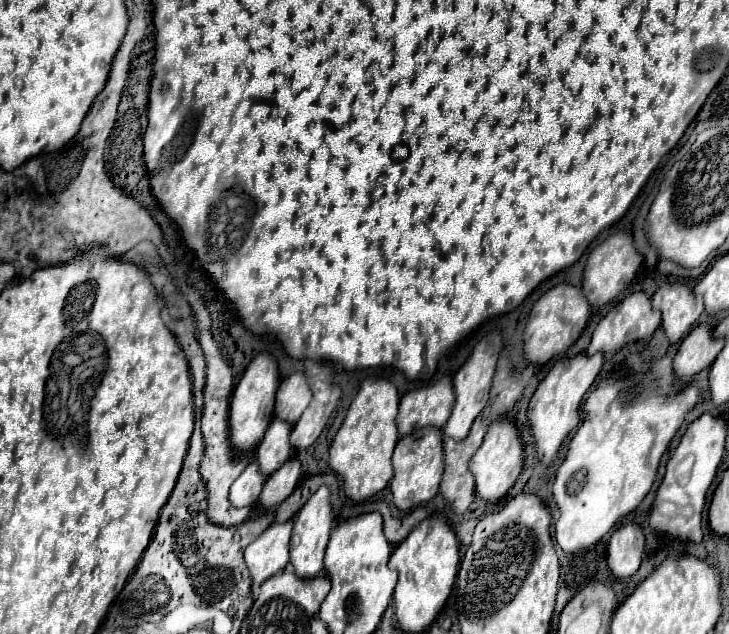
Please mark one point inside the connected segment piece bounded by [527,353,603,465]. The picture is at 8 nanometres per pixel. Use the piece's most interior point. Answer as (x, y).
(554, 411)

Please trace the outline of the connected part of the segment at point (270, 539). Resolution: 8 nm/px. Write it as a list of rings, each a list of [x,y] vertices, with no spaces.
[[[291,521],[273,523],[245,549],[245,565],[253,585],[261,585],[265,579],[281,573],[287,567],[291,529]]]

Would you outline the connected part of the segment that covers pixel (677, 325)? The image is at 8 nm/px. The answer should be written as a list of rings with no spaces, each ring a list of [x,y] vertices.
[[[679,283],[661,285],[653,295],[653,305],[663,315],[663,331],[669,343],[679,343],[705,311],[703,299]]]

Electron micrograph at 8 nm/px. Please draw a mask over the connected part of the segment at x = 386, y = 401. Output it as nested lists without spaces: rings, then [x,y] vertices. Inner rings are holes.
[[[387,379],[363,381],[329,449],[329,467],[343,477],[345,483],[343,489],[351,501],[365,501],[383,491],[391,481],[393,477],[391,455],[399,441],[395,425],[397,409],[399,393],[393,383],[389,383]]]

